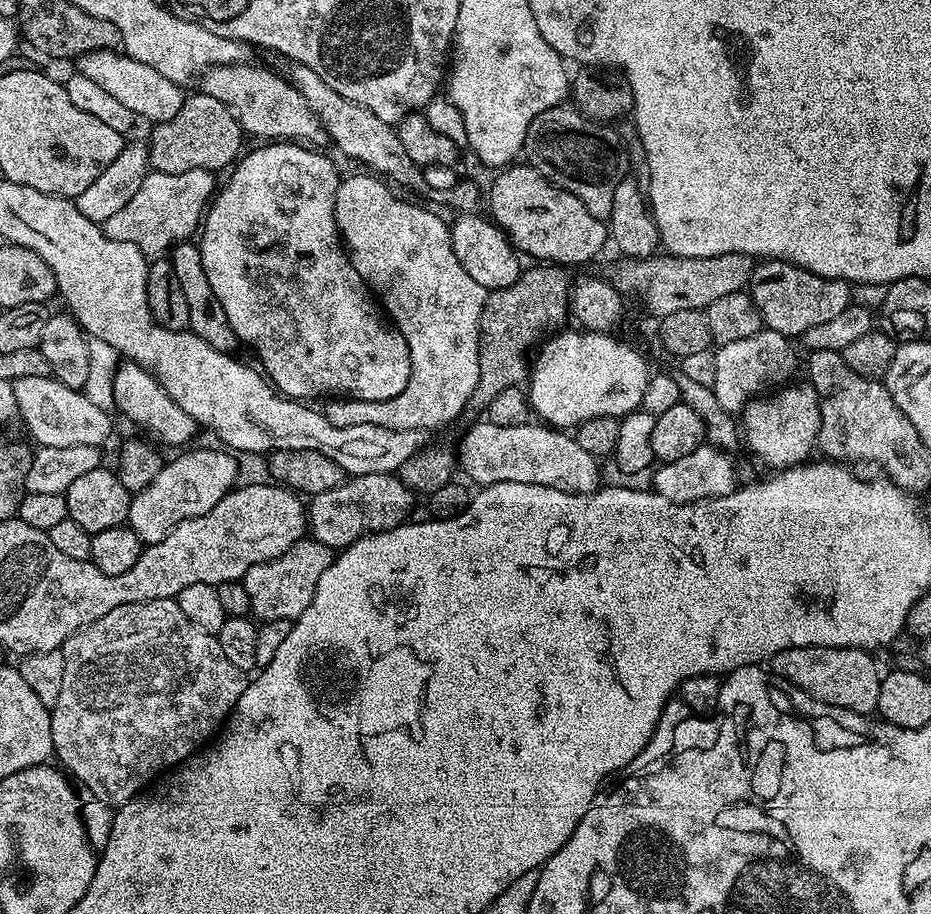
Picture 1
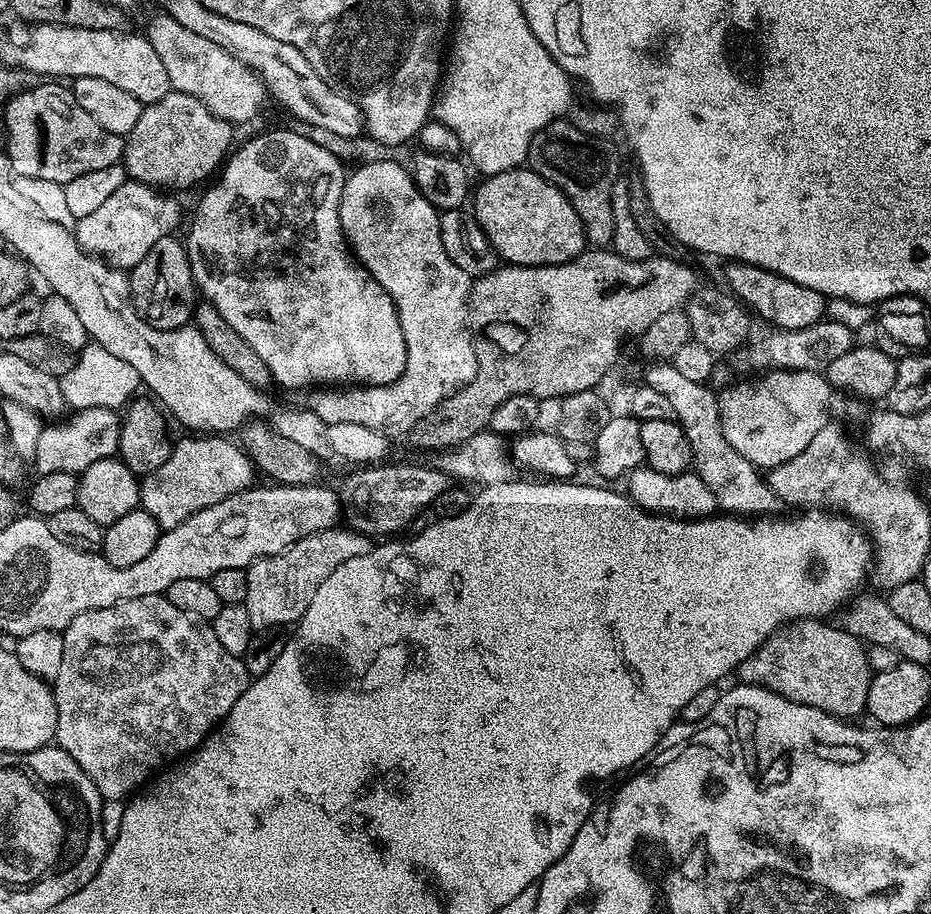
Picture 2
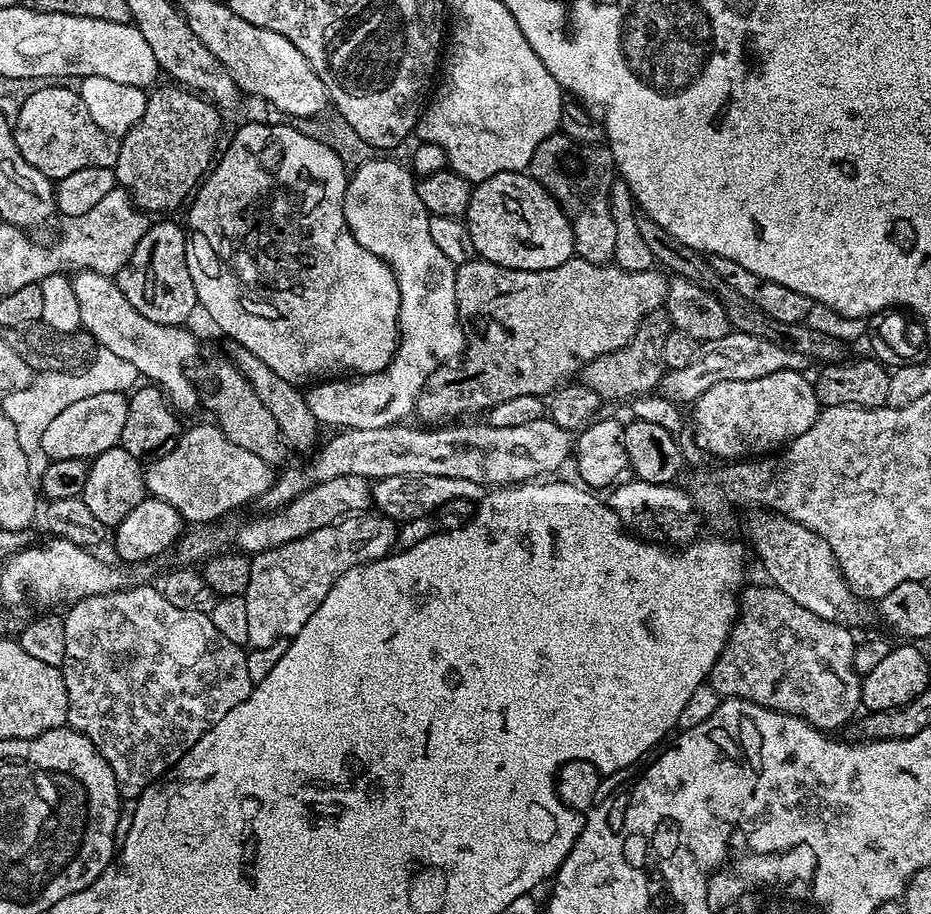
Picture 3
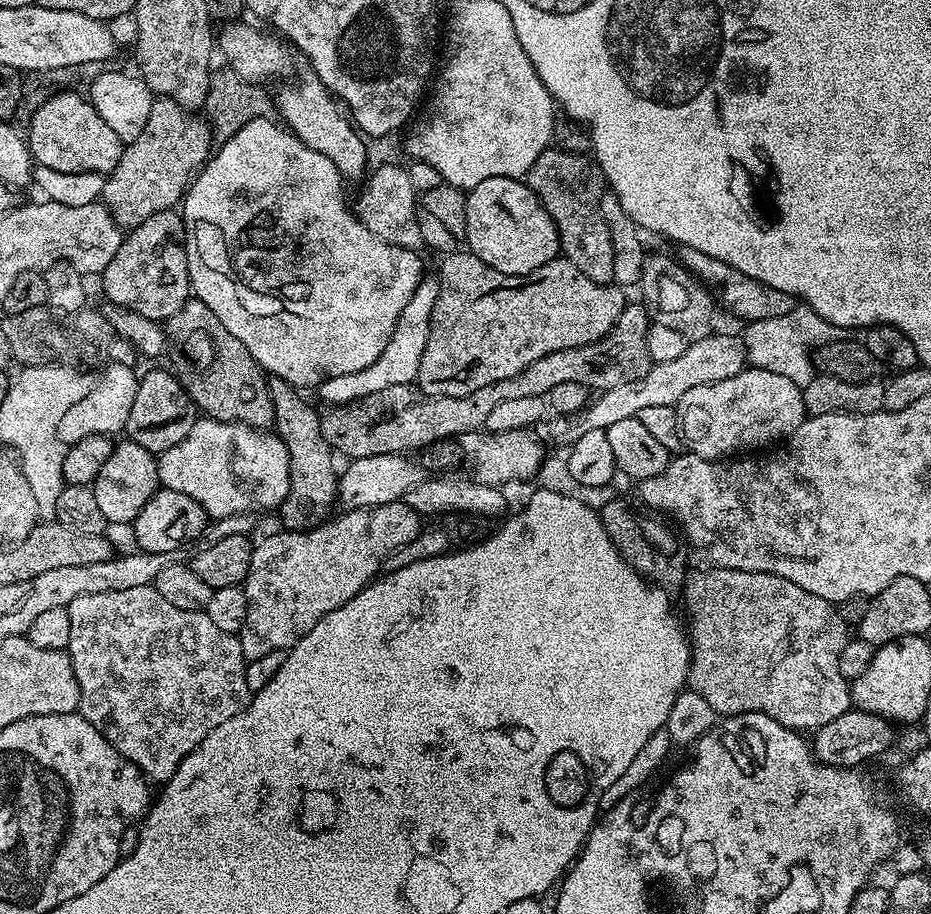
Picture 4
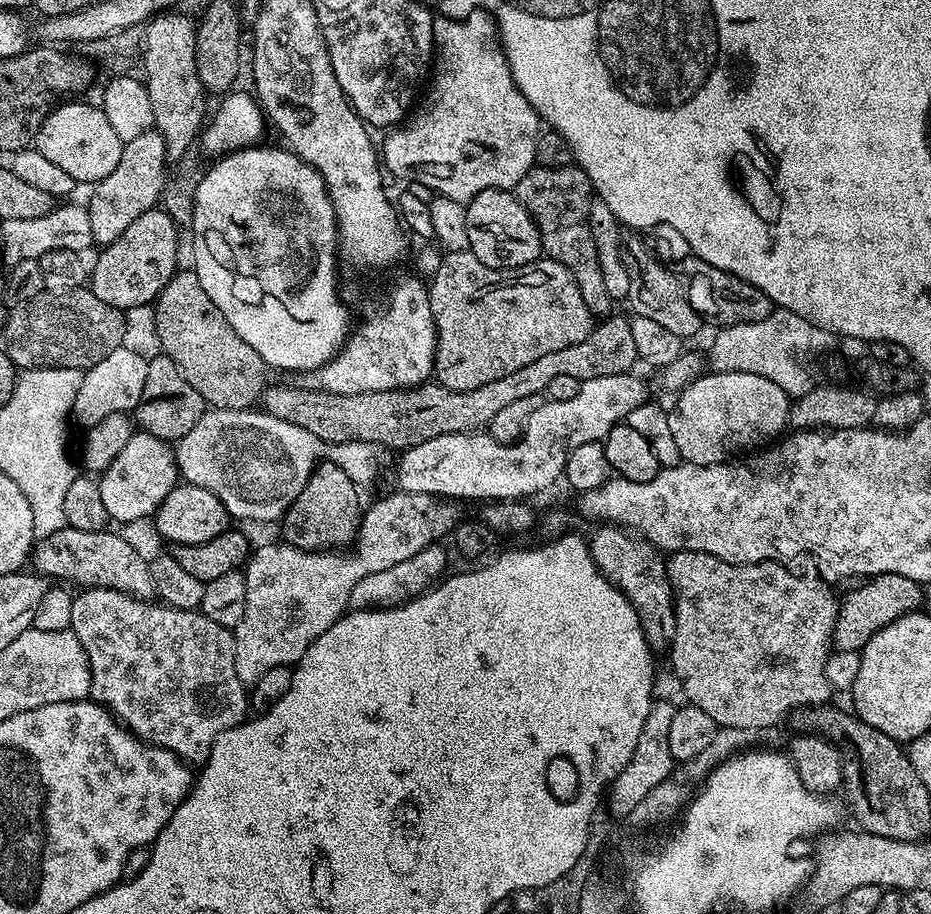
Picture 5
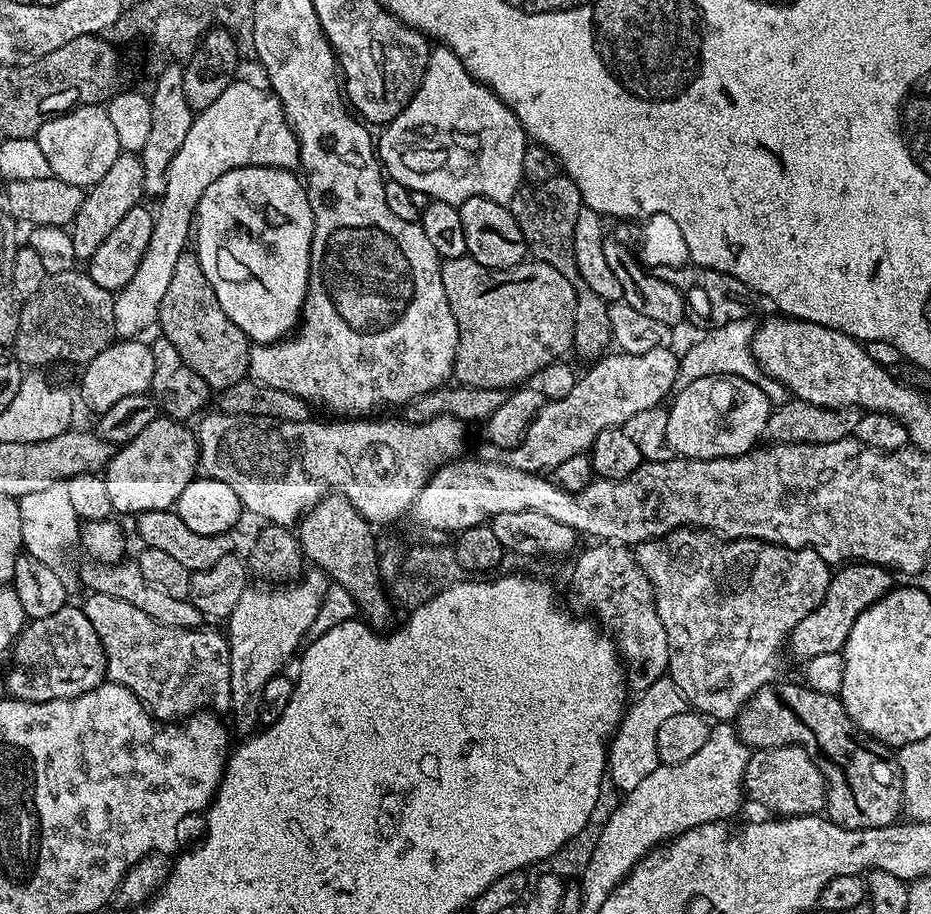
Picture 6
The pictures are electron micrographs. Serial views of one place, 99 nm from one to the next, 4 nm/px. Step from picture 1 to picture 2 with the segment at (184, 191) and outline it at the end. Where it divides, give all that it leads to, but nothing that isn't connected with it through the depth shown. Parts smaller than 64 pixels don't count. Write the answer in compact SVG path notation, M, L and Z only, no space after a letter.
M131 178L125 179L124 184L118 186L118 190L114 190L114 194L110 194L110 198L106 198L106 202L98 206L98 210L94 210L94 214L86 214L86 218L76 222L78 246L82 251L89 252L91 256L107 260L113 268L132 269L138 262L142 262L142 258L146 258L146 254L150 254L150 246L154 246L154 242L171 236L177 231L175 228L180 224L180 204L172 196L175 195L152 188L149 184L140 184Z

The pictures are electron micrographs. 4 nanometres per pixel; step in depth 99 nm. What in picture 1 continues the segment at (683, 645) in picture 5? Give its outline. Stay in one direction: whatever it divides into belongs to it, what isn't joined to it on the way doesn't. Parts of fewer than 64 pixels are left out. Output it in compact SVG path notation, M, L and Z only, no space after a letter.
M791 648L773 656L770 661L771 671L788 680L796 688L801 688L818 702L826 702L835 708L856 712L867 716L876 712L882 672L876 669L876 660L871 651L862 648Z

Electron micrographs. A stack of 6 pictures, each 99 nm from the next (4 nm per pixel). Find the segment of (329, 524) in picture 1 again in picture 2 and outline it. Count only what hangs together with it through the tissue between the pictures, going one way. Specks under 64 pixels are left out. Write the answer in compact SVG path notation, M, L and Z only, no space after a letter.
M378 462L373 466L362 466L349 471L352 473L338 484L342 516L347 527L355 532L363 532L369 538L388 538L403 533L400 531L423 508L424 511L431 509L434 498L438 498L438 494L450 486L448 473L438 466L427 468L424 464L388 463Z

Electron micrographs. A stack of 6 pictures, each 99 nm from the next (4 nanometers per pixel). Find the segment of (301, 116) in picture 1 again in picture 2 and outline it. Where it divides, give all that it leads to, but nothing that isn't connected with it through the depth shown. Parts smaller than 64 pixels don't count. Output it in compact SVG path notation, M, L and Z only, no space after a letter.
M158 14L149 22L146 37L158 58L162 58L162 66L166 66L166 78L170 78L172 83L171 91L198 98L198 102L233 126L254 119L263 110L266 89L258 72L238 62L217 43L186 30L185 26L165 14Z

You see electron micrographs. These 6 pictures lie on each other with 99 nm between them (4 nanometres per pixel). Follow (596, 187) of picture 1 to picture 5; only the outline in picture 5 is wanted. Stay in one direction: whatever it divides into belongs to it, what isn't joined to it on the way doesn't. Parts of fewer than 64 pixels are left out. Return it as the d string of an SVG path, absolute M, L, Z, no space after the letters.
M575 163L557 168L534 166L517 182L514 191L538 226L543 255L565 264L570 274L574 274L578 290L582 290L582 298L593 317L607 317L613 311L614 301L610 294L606 294L606 285L602 282L602 266L594 246L594 234L590 234L588 207L594 199L590 178Z

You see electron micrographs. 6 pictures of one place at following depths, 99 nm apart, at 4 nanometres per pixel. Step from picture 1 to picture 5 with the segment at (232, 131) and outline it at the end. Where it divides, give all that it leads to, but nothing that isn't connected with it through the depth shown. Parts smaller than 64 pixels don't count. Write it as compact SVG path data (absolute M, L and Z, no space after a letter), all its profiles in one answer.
M153 130L146 134L138 134L138 138L125 143L122 158L118 158L118 166L114 166L112 173L106 174L106 178L96 183L91 189L92 197L86 201L90 230L97 245L114 242L114 238L118 238L118 234L122 234L122 230L126 230L126 226L134 222L134 218L139 218L146 214L146 210L161 203L160 195L164 192L168 167L168 148L159 132Z

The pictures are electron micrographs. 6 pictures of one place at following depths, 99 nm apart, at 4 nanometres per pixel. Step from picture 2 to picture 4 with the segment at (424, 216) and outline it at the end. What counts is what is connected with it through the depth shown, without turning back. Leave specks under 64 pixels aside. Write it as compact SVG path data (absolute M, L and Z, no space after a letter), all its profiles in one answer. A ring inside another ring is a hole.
M384 164L381 168L373 167L370 175L363 181L364 189L360 192L360 201L354 204L354 212L360 223L378 238L390 242L394 246L411 248L421 247L420 227L416 221L418 211L418 194L414 186L410 186L410 174L407 167L399 168L396 164ZM435 279L421 280L418 290L414 290L410 300L406 302L406 306L394 326L394 334L390 338L386 350L382 350L378 362L366 366L366 370L356 372L353 376L339 376L320 383L318 393L320 392L321 398L325 400L325 405L355 404L363 400L364 397L378 394L390 386L410 384L415 381L422 362L422 354L426 350L426 344L430 338L432 311L434 310L434 302L438 298L439 289L439 283Z

